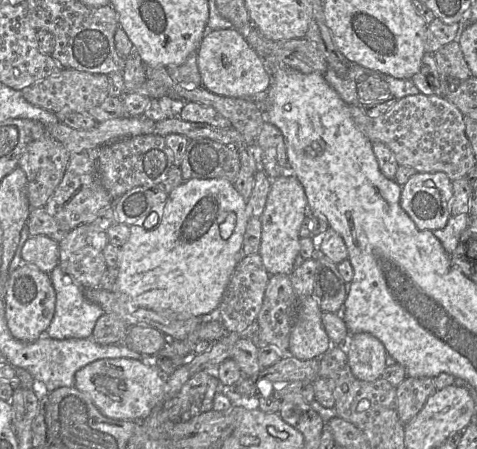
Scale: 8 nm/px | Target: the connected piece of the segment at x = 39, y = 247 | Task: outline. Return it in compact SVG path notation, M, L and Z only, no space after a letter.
M30 236L22 247L23 262L50 273L59 263L59 243L44 236Z

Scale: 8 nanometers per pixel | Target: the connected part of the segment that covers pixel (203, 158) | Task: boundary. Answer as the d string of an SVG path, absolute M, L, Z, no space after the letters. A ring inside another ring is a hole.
M202 138L189 141L179 168L184 181L223 178L233 184L241 163L237 147Z

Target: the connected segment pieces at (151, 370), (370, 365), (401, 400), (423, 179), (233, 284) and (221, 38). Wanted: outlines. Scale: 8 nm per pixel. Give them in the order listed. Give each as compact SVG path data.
M101 359L75 373L75 387L91 398L104 416L117 420L143 421L165 399L166 377L145 359Z
M369 333L350 334L345 349L351 372L358 380L373 382L387 367L383 343Z
M407 377L396 387L396 404L400 421L405 425L423 408L436 391L433 378Z
M416 172L402 186L400 205L419 230L446 226L453 195L452 181L443 172Z
M258 254L244 256L238 262L219 305L221 322L228 332L242 331L256 320L269 277Z
M233 27L207 33L197 52L201 86L208 91L227 97L249 97L251 99L266 97L272 75L264 65L262 58Z

